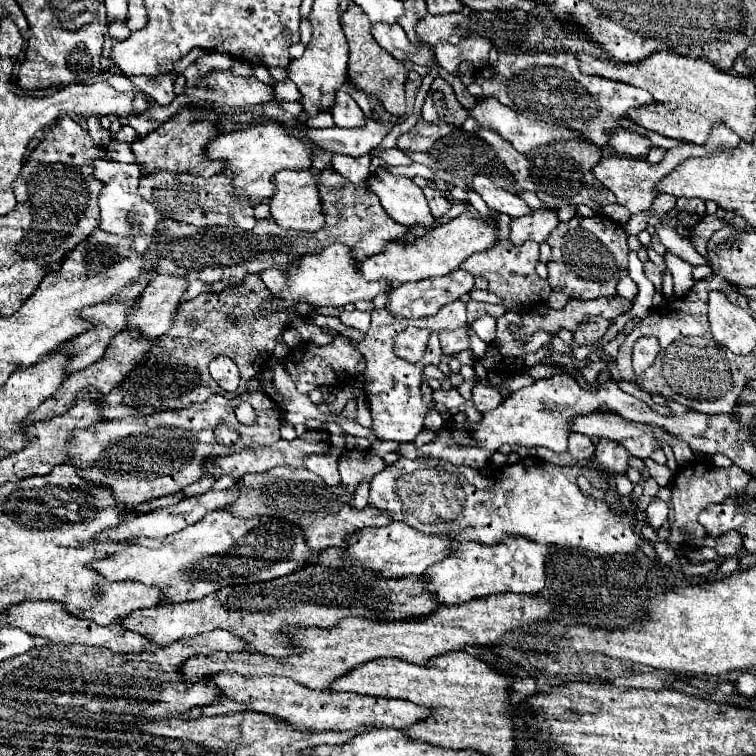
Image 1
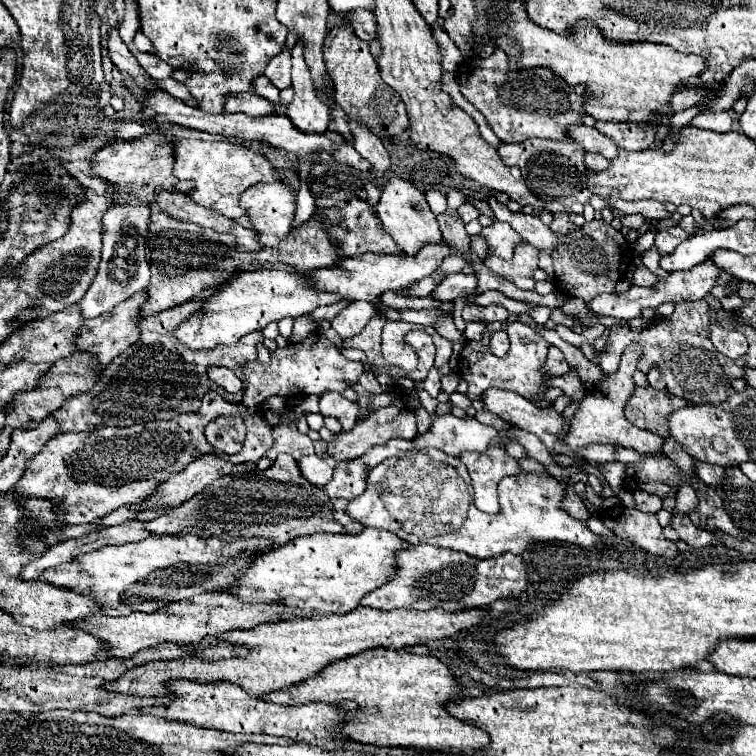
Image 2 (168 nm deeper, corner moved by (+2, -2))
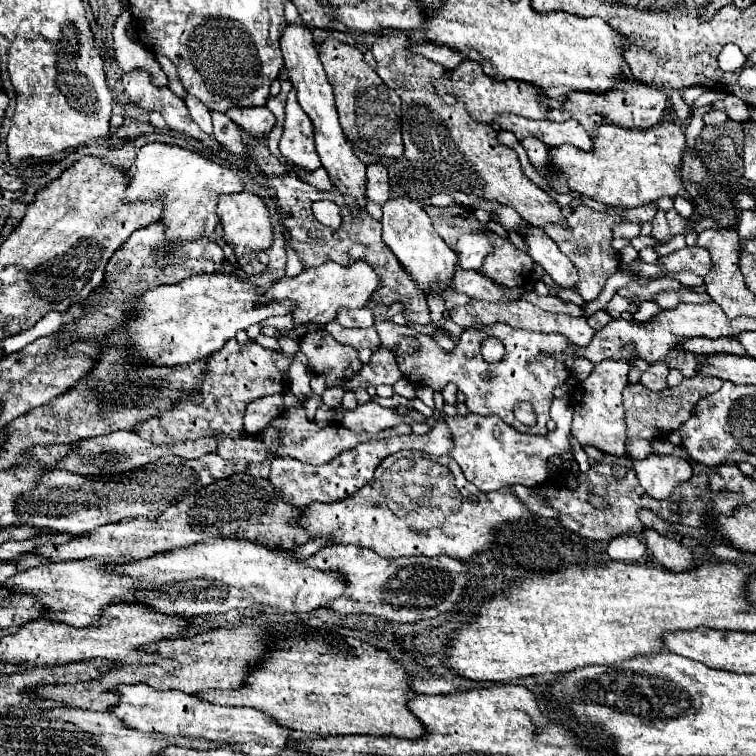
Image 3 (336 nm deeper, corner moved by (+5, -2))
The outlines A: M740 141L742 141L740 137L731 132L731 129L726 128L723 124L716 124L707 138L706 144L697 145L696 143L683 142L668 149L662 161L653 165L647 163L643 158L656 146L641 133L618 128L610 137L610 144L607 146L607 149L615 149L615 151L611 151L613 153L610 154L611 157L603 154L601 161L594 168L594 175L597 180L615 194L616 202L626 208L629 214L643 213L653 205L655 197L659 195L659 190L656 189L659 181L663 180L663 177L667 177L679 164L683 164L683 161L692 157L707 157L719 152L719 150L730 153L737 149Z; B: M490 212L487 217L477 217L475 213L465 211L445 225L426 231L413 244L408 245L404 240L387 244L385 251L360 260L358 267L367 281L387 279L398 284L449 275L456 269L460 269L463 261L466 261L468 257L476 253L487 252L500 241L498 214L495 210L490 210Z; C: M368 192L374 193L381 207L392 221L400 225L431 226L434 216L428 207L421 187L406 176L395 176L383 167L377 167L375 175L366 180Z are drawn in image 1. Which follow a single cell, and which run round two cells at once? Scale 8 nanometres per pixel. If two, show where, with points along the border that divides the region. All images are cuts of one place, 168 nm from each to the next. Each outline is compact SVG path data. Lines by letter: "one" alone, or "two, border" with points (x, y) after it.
A: two, border (612, 154), (627, 155), (642, 159)
B: one
C: one

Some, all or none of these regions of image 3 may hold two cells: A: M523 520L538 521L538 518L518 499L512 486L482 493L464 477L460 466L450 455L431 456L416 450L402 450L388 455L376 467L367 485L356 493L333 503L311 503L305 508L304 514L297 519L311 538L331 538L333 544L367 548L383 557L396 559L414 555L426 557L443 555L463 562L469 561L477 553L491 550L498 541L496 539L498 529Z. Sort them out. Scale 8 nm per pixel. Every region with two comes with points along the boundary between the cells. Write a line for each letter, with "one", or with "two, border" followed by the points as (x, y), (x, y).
A: one

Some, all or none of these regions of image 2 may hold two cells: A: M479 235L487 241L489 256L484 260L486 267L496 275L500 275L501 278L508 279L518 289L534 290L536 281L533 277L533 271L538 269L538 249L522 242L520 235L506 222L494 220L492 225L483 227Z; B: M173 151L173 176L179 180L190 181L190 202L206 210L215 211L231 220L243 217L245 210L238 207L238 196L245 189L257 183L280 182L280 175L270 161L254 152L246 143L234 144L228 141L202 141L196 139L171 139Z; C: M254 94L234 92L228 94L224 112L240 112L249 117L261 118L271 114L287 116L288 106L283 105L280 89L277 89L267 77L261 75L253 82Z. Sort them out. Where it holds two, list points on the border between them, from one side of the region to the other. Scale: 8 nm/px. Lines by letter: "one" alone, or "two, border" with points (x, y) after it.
A: two, border (521, 242), (513, 248), (512, 257), (509, 259), (493, 255), (489, 256)
B: one
C: two, border (255, 93), (263, 96), (273, 106), (274, 113)

